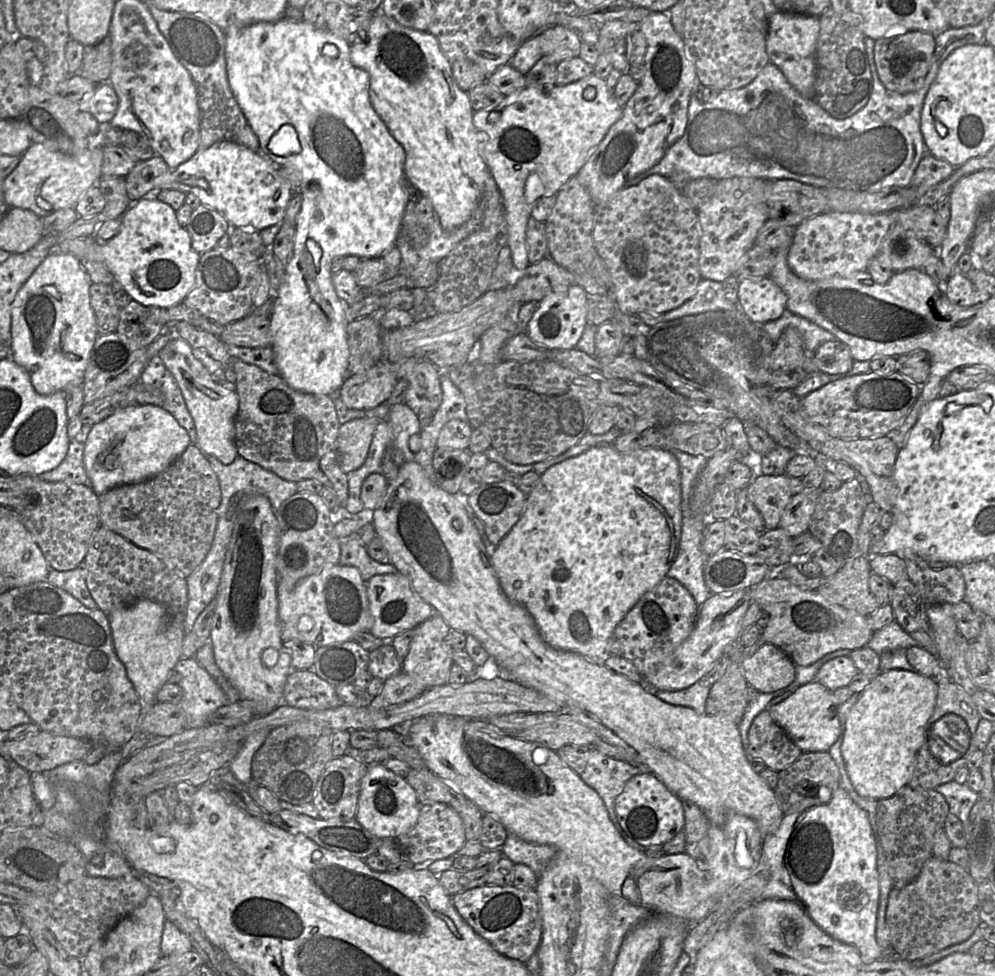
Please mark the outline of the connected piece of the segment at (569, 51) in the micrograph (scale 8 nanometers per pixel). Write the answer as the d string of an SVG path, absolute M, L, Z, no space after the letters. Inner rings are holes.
M557 25L540 35L543 56L549 56L558 64L578 57L581 49L579 33L567 26Z

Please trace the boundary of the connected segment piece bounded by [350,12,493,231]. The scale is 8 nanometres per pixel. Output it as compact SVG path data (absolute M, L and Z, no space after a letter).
M374 12L366 39L350 45L352 63L369 74L370 102L394 138L405 150L404 174L430 199L441 227L452 231L477 210L486 182L493 177L482 156L482 135L473 124L474 110L468 93L457 85L451 62L428 31L402 26L382 12Z

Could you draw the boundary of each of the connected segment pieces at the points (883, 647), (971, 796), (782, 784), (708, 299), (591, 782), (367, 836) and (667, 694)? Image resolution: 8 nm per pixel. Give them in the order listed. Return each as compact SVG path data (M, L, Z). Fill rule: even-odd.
M894 620L888 626L874 632L866 646L881 656L885 652L896 649L907 650L910 647L920 647L920 644Z
M955 780L941 784L937 786L935 790L944 796L945 800L949 805L949 811L961 820L966 830L967 839L968 839L968 835L970 833L970 818L969 818L970 812L978 800L979 797L978 792L972 790L966 783L960 784Z
M828 751L801 753L794 763L778 772L778 784L774 793L780 809L787 815L822 804L816 792L818 787L827 787L832 791L840 787L840 772Z
M702 278L694 296L679 307L669 311L668 320L708 311L736 310L737 303L730 302L724 294L722 282Z
M593 748L587 767L581 774L582 780L594 789L603 800L609 817L620 834L625 832L616 817L615 800L622 793L626 783L640 772L639 767L609 757Z
M279 810L277 812L269 813L267 821L289 833L303 834L317 845L327 850L363 860L370 855L377 854L378 848L383 842L383 839L380 839L370 833L367 829L360 825L355 818L349 821L343 821L340 819L324 820L319 817L312 818L310 816L297 814L288 810Z
M701 680L691 686L675 691L655 691L657 698L671 705L689 707L699 714L706 714L706 701L711 686Z

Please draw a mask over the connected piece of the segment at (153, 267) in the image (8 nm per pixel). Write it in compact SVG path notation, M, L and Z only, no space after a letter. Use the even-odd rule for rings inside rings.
M147 195L137 202L132 202L130 207L124 212L121 217L122 225L119 232L110 240L106 242L98 242L95 239L89 238L76 238L66 239L56 245L56 250L62 253L70 253L81 258L94 258L101 259L110 272L114 275L115 281L120 283L122 287L128 292L131 298L144 306L156 306L159 308L167 309L174 305L183 303L188 293L192 290L195 284L196 269L200 260L200 253L196 252L191 245L191 237L186 227L181 226L176 218L176 211L167 203L158 200L154 195Z

